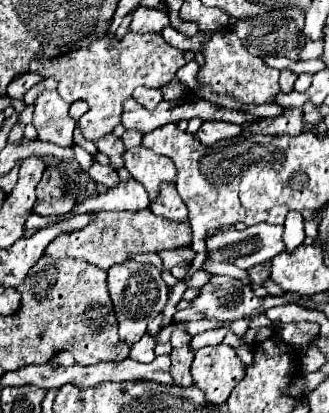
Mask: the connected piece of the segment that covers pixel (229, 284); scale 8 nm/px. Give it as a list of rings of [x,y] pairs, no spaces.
[[[213,275],[213,279],[201,289],[201,297],[195,299],[195,301],[201,301],[201,311],[205,313],[205,319],[219,319],[219,321],[235,321],[235,319],[243,319],[243,317],[257,317],[269,307],[287,303],[285,297],[259,299],[259,297],[255,297],[251,287],[243,285],[237,279],[221,277],[221,275]]]

